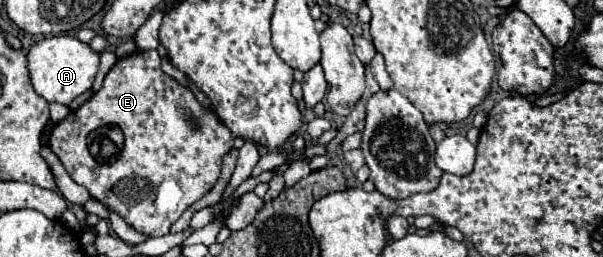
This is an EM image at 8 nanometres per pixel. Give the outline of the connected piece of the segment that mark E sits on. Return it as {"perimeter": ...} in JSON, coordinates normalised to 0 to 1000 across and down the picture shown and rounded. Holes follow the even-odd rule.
{"perimeter":[[[260,195],[224,202],[197,226],[177,280],[171,335],[158,358],[138,412],[121,428],[104,475],[98,475],[81,537],[81,576],[104,623],[114,685],[141,724],[161,786],[191,817],[217,887],[247,918],[280,911],[284,872],[330,770],[347,747],[367,661],[367,615],[386,576],[386,529],[373,482],[360,467],[353,436],[343,436],[320,374],[317,350],[297,335],[284,296],[267,272]],[[174,482],[194,482],[207,521],[204,584],[197,591],[191,638],[154,623],[144,529],[148,514],[171,498]]]}

